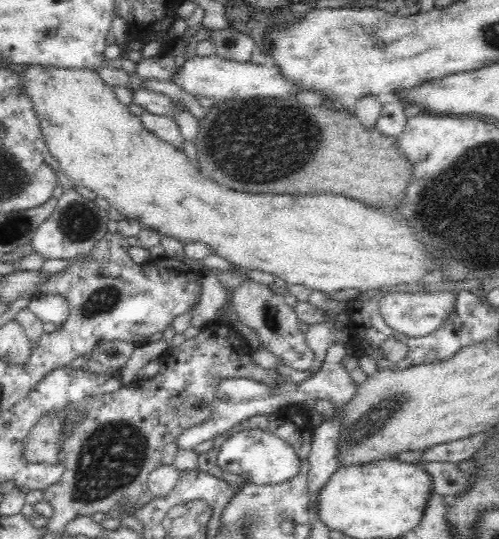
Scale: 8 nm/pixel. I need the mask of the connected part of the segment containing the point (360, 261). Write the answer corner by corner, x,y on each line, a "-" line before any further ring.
28,65
17,69
19,76
21,76
22,92
31,100
32,108
39,122
46,149
57,159
60,171
63,171
75,186
81,185
81,187
87,187
91,191
95,191
97,197
105,198
110,203
110,207
116,209
127,221
138,222
143,228
153,228
161,235
171,235
171,237
177,238
182,243
201,241
210,247
212,253
223,257
223,259
226,259
229,263
237,267
259,269
265,271
265,273
271,273
278,281
283,280
288,286
304,285
307,289
321,291
321,293
326,294
333,293
333,291
343,291
353,288
361,292
371,291
373,289
380,290
381,288
387,289
393,285
411,285
411,283
420,283
423,281
429,273
433,273
433,269
441,269
441,265
433,259
431,251
417,239
417,235
413,233
413,229
409,229
409,223
407,223
405,219
401,219
399,215
381,213
379,209
375,209
375,207
371,207
371,205
367,205
367,203
361,203
361,201
357,201
357,199
343,197
343,195
331,195
327,193
321,193
321,195
245,193
227,189
220,183
209,179
200,171
196,162
191,162
189,160
187,157
188,151
179,151
176,147
159,139
155,134
145,128
141,118
133,114
127,106
119,102
115,92
113,92
114,87
105,83
95,70
69,70
40,65

